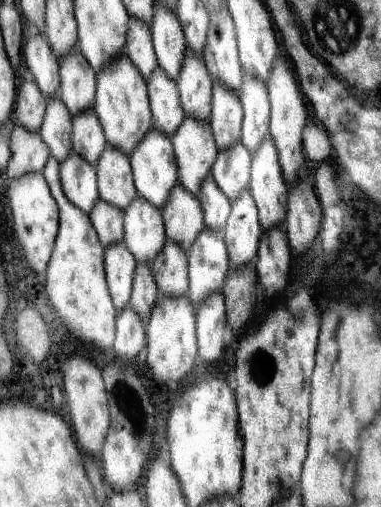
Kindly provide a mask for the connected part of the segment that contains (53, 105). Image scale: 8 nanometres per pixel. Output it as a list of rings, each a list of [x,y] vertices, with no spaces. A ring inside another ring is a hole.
[[[58,94],[48,99],[39,134],[46,142],[50,156],[57,159],[59,163],[63,162],[73,151],[71,118],[71,113]]]

